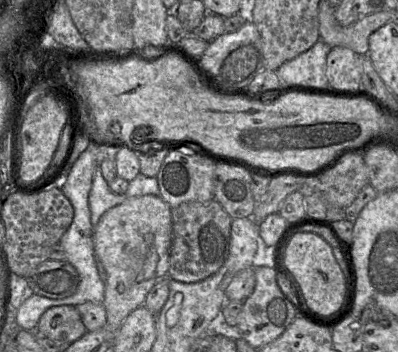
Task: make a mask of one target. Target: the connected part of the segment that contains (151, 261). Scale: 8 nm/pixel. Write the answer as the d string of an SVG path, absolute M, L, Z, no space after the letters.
M132 197L109 209L94 228L93 247L107 274L103 306L107 314L106 328L116 336L127 316L144 305L147 294L159 280L168 277L172 244L172 208L160 197Z

